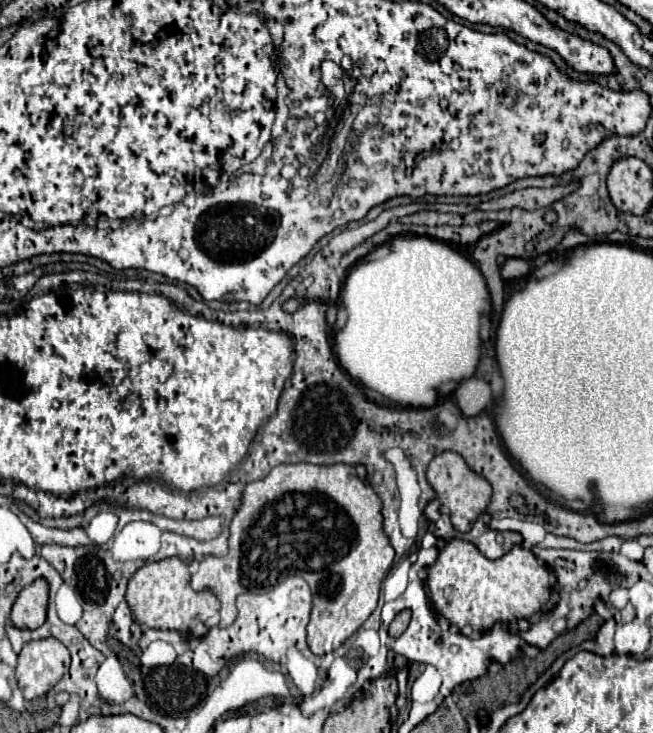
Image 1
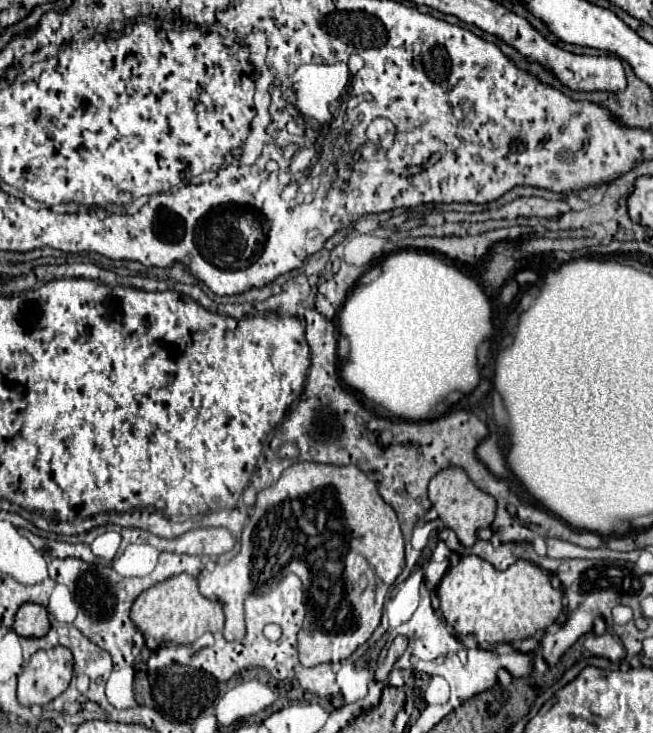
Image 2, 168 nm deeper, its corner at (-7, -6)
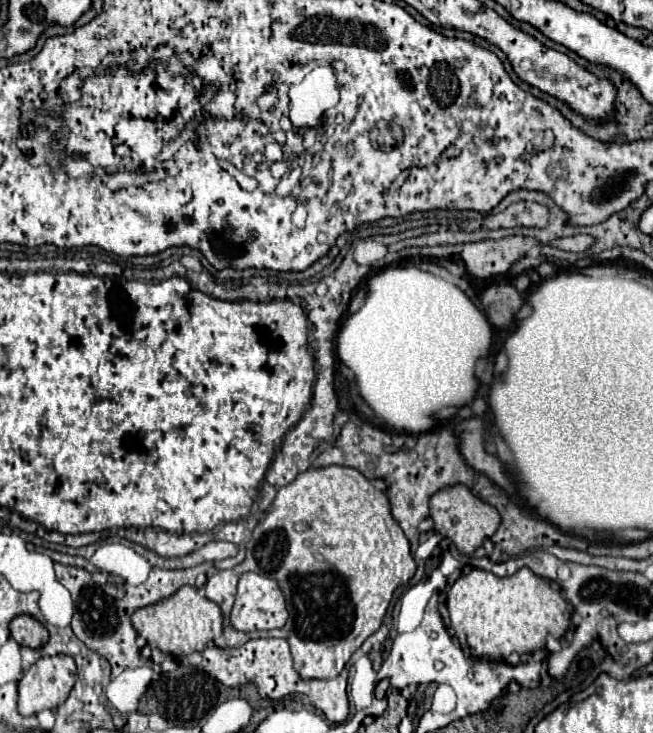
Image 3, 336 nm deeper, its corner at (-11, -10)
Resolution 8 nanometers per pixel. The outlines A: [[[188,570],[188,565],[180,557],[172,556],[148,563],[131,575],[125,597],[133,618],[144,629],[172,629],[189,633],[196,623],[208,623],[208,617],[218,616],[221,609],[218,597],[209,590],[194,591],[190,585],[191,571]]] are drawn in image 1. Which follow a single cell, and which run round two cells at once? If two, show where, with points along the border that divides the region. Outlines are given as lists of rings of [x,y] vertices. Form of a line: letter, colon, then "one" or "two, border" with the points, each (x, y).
A: one

